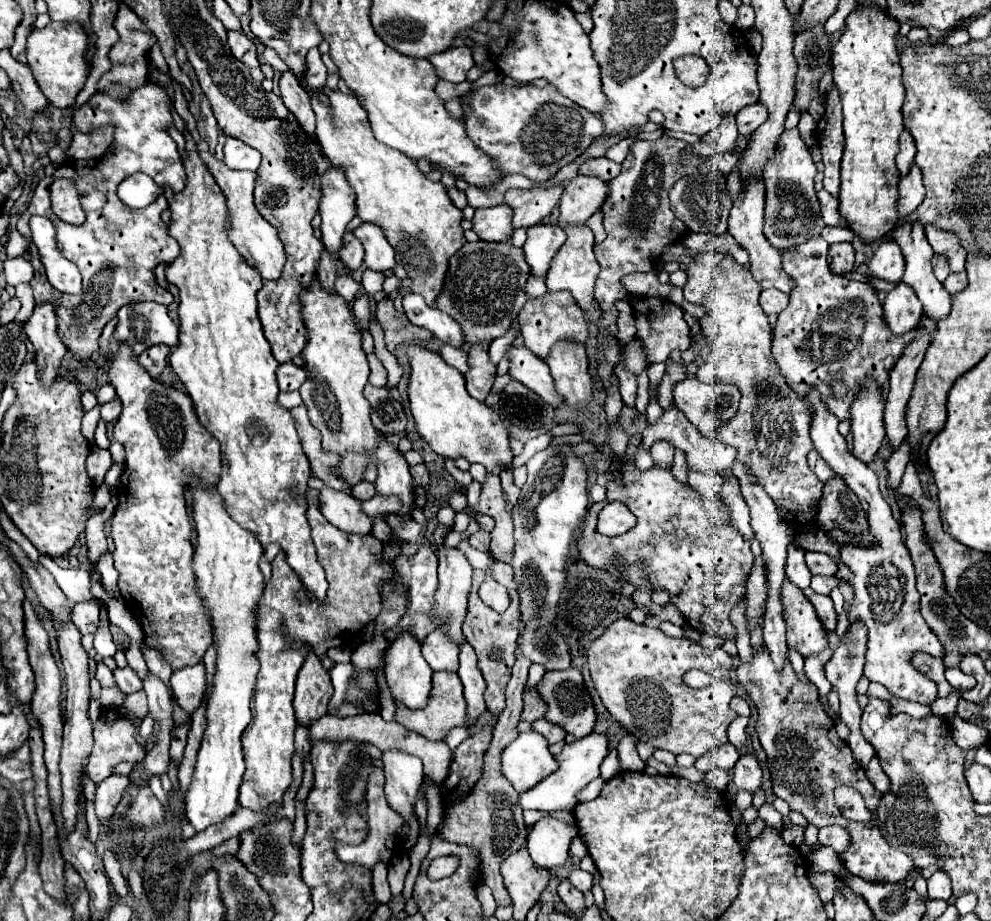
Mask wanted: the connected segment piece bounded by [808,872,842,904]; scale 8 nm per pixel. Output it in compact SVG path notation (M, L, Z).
M831 872L814 873L808 875L809 881L817 889L822 902L825 904L832 900L836 890L840 889L842 884Z

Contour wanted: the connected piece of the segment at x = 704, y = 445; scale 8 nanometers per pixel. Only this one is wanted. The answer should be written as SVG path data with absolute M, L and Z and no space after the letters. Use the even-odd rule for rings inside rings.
M670 404L662 416L656 422L648 422L644 432L642 432L642 444L646 446L646 450L650 450L650 446L656 440L668 440L672 446L682 448L686 452L686 460L688 466L694 470L712 470L712 466L716 466L718 470L728 470L732 466L732 462L736 460L736 452L734 448L730 448L730 444L722 444L720 440L706 440L692 424L690 420L686 420L684 412L678 412L678 408L674 408L674 404Z

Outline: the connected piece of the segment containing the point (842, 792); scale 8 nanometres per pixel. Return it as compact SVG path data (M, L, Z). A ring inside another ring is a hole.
M836 788L834 792L834 802L840 808L840 812L844 816L848 816L848 820L854 822L870 822L874 820L874 812L870 812L864 804L864 800L860 796L850 796L850 788Z

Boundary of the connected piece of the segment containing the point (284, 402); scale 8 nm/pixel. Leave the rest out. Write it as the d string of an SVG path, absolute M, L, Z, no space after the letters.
M299 391L280 392L280 394L278 394L278 404L280 404L282 408L286 408L286 410L292 410L292 408L296 408L302 403Z

